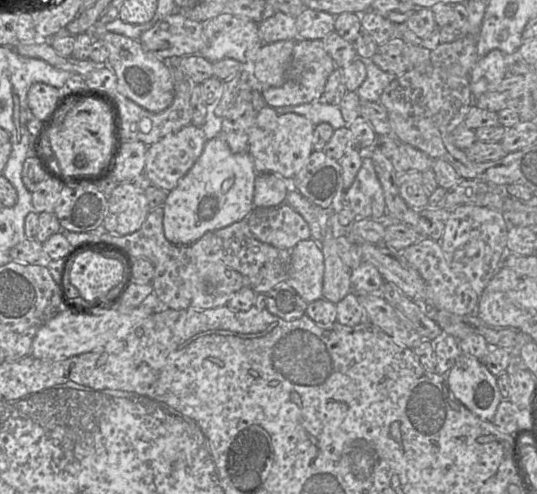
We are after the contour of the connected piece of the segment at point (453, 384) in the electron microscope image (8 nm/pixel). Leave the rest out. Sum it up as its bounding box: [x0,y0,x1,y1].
[446,353,502,421]

